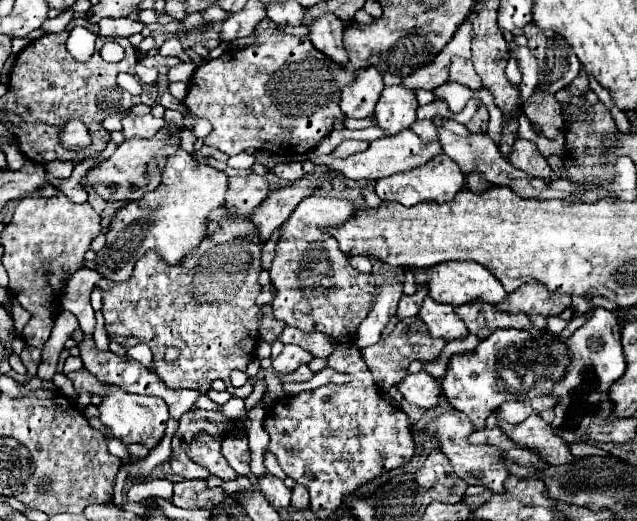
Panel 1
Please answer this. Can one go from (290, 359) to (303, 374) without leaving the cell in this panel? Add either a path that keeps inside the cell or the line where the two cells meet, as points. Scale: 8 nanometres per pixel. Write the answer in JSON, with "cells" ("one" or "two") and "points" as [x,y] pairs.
{"cells":"two","points":[[277,373],[292,374],[294,373],[294,371],[298,370],[298,367],[308,364]]}

